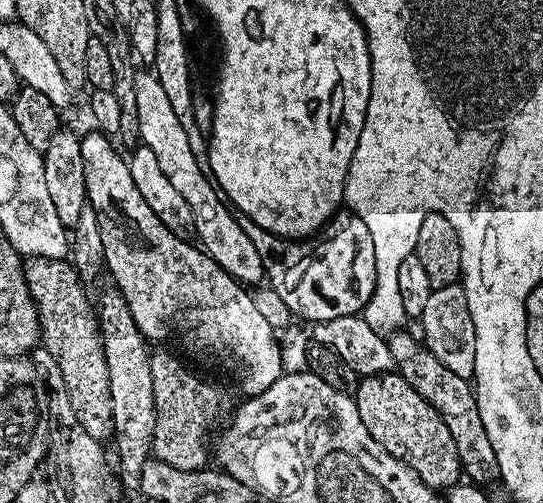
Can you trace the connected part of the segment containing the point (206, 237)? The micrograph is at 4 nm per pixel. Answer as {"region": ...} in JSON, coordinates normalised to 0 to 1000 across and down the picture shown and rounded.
{"region":[[[250,141],[249,185],[262,292],[282,298],[304,354],[311,354],[311,362],[333,386],[333,394],[348,402],[348,417],[355,417],[359,469],[374,499],[383,501],[442,565],[475,567],[486,555],[481,505],[473,505],[473,489],[459,481],[459,465],[444,457],[435,423],[414,404],[390,352],[374,342],[370,330],[363,330],[363,314],[355,314],[355,298],[348,292],[348,274],[333,252],[333,241],[328,239],[319,209],[311,203],[311,187],[304,187],[304,171],[297,171],[284,141]]]}

